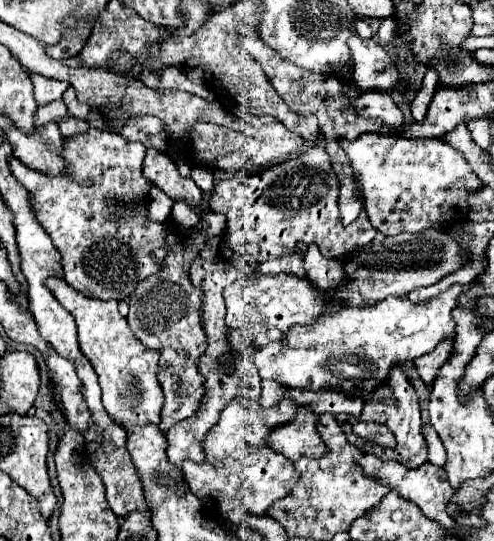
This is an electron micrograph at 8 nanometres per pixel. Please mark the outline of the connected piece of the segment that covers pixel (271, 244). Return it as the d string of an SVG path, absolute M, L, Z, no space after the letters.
M309 147L295 159L279 163L253 175L235 175L223 179L213 189L209 205L227 215L227 243L241 255L251 255L263 263L267 259L289 255L297 243L315 243L327 257L343 257L355 247L371 243L375 229L363 211L353 225L343 225L337 209L339 183L323 147Z

